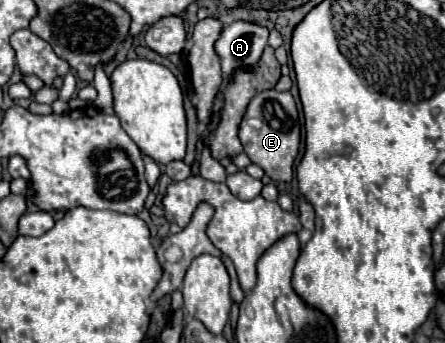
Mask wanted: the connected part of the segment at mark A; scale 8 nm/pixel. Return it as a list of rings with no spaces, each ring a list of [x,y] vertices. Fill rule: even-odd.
[[[235,21],[221,29],[215,43],[217,57],[221,61],[223,81],[229,83],[237,71],[255,71],[257,63],[267,47],[269,31],[261,25]]]

